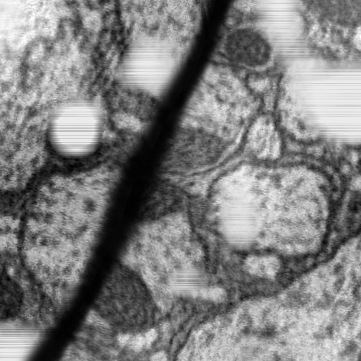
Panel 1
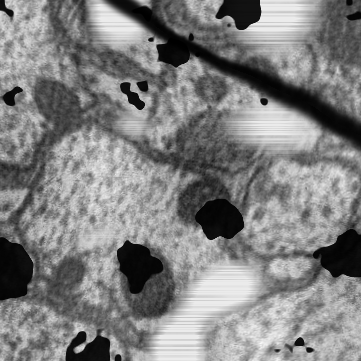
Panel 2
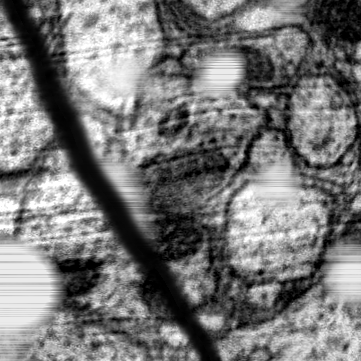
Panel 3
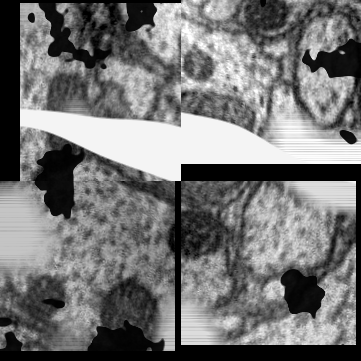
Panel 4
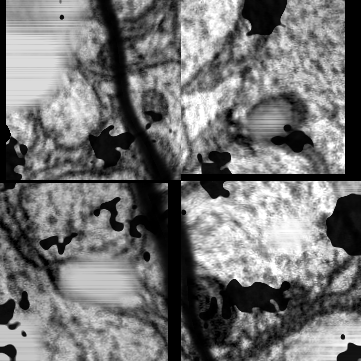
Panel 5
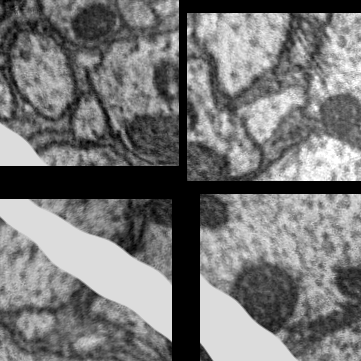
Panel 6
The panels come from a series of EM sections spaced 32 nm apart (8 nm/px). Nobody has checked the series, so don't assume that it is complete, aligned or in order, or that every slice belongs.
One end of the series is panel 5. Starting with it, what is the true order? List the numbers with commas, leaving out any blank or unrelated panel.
5, 2, 6, 4, 1, 3

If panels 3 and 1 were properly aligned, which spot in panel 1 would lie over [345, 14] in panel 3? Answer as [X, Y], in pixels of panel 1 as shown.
[342, 0]

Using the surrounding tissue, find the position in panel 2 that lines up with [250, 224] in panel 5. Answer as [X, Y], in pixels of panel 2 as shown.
[112, 198]

